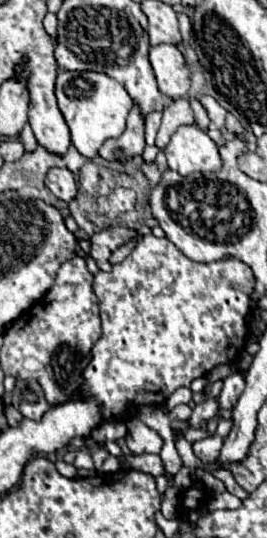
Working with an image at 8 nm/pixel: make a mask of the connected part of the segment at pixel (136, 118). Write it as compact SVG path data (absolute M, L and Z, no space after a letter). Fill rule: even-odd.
M137 106L129 112L127 118L127 128L119 138L109 138L99 150L99 156L105 160L115 160L115 162L127 162L129 158L135 158L143 152L145 140L143 140L143 130L145 130L145 120L139 112Z

